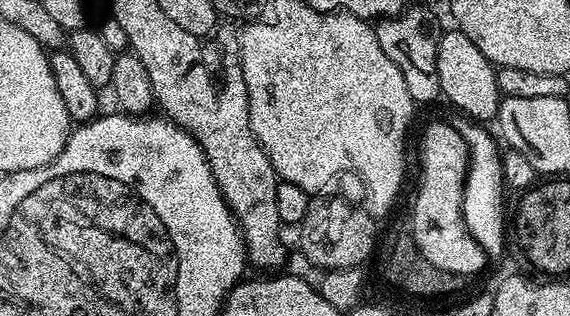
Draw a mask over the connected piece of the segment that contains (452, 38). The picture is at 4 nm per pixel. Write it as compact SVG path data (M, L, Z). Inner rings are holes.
M458 30L451 31L441 31L438 42L436 73L443 99L445 101L448 99L456 107L457 113L463 114L473 121L495 121L502 99L496 81L496 68L486 58L486 54L482 54L482 50L478 50L478 46L474 46L474 42L470 42L470 38L466 38L466 34L462 34Z

